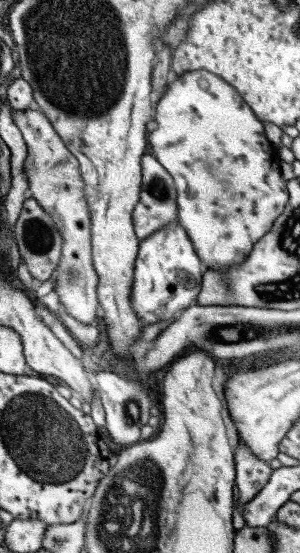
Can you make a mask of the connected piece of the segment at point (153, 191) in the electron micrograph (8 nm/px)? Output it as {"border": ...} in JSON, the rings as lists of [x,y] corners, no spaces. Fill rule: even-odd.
{"border":[[[143,155],[140,160],[141,167],[141,187],[138,202],[133,208],[131,217],[133,231],[137,240],[143,241],[145,237],[159,229],[163,229],[165,225],[173,225],[177,223],[176,211],[176,189],[173,185],[172,177],[166,172],[164,167],[157,163],[153,155]]]}

